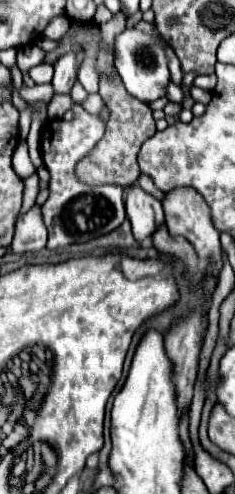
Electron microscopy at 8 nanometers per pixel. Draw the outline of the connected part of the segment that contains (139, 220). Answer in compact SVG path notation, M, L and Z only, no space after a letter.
M138 184L126 188L126 214L132 222L132 232L138 242L142 242L146 236L152 236L152 232L164 224L160 200L144 192Z

